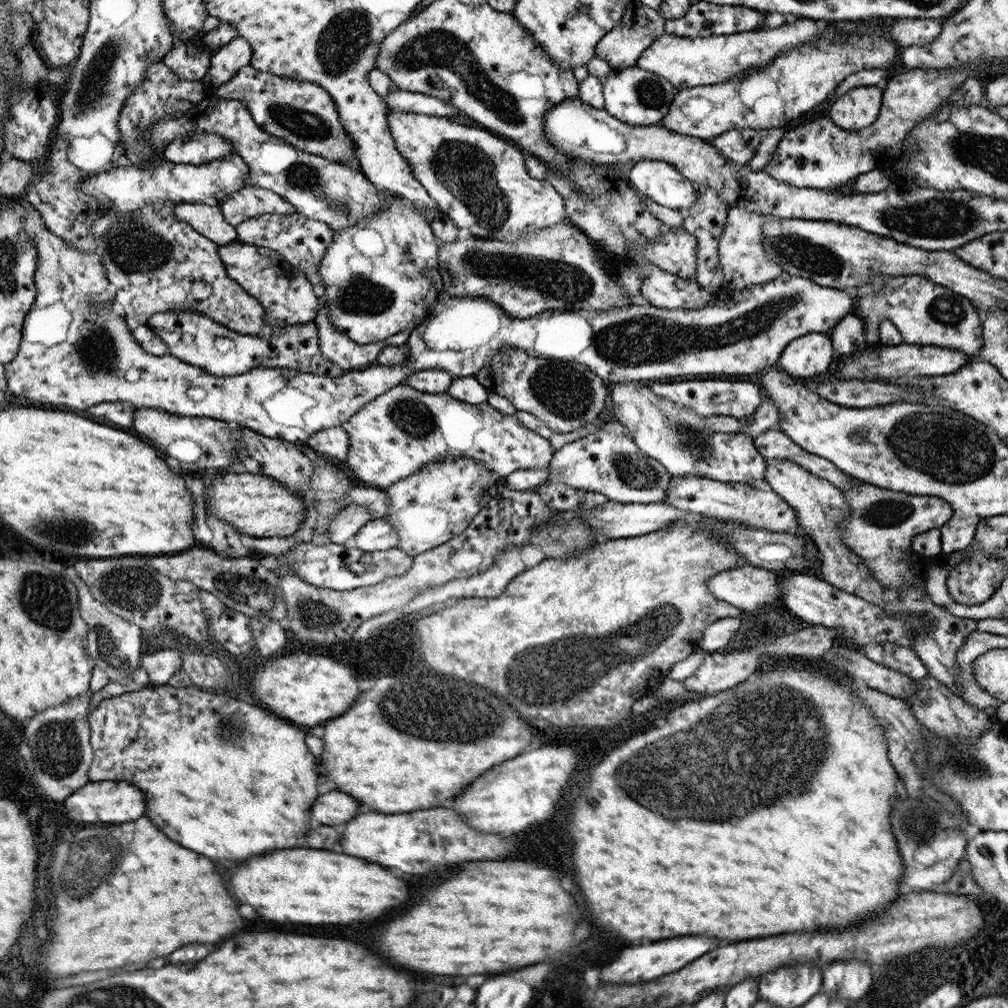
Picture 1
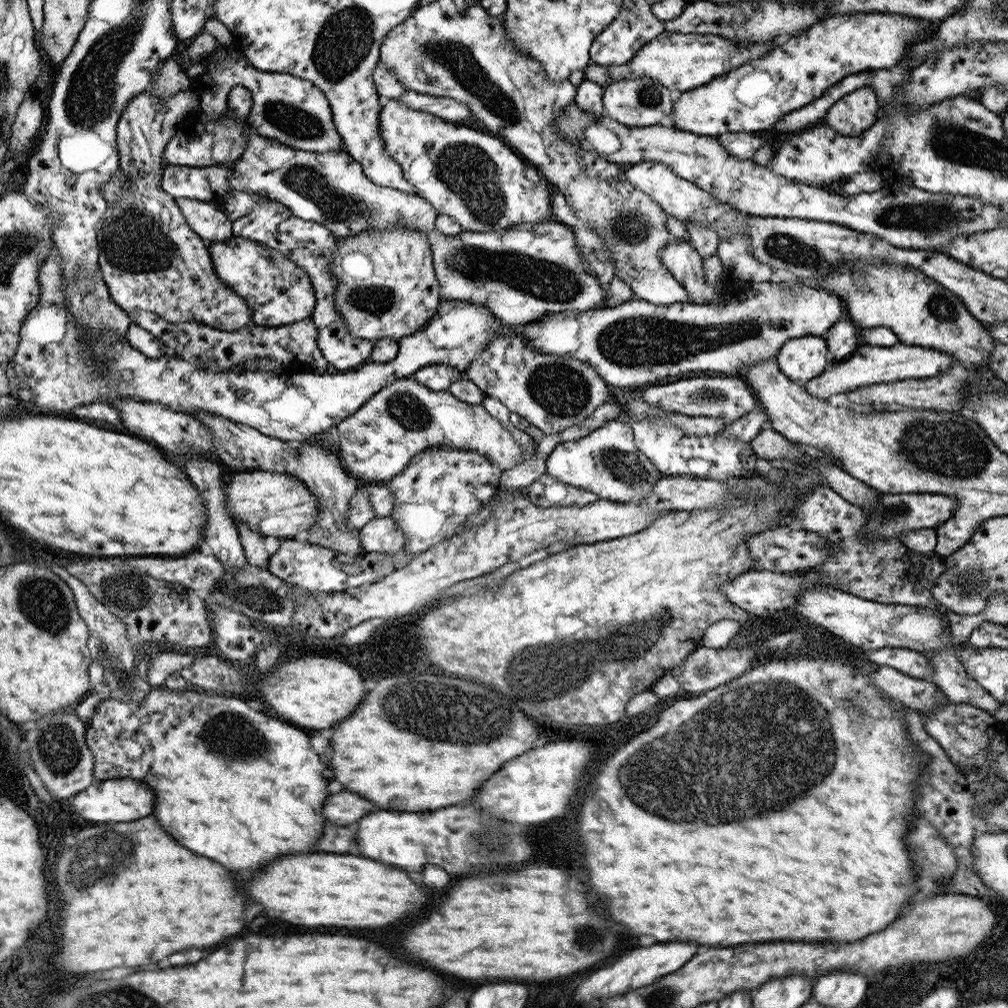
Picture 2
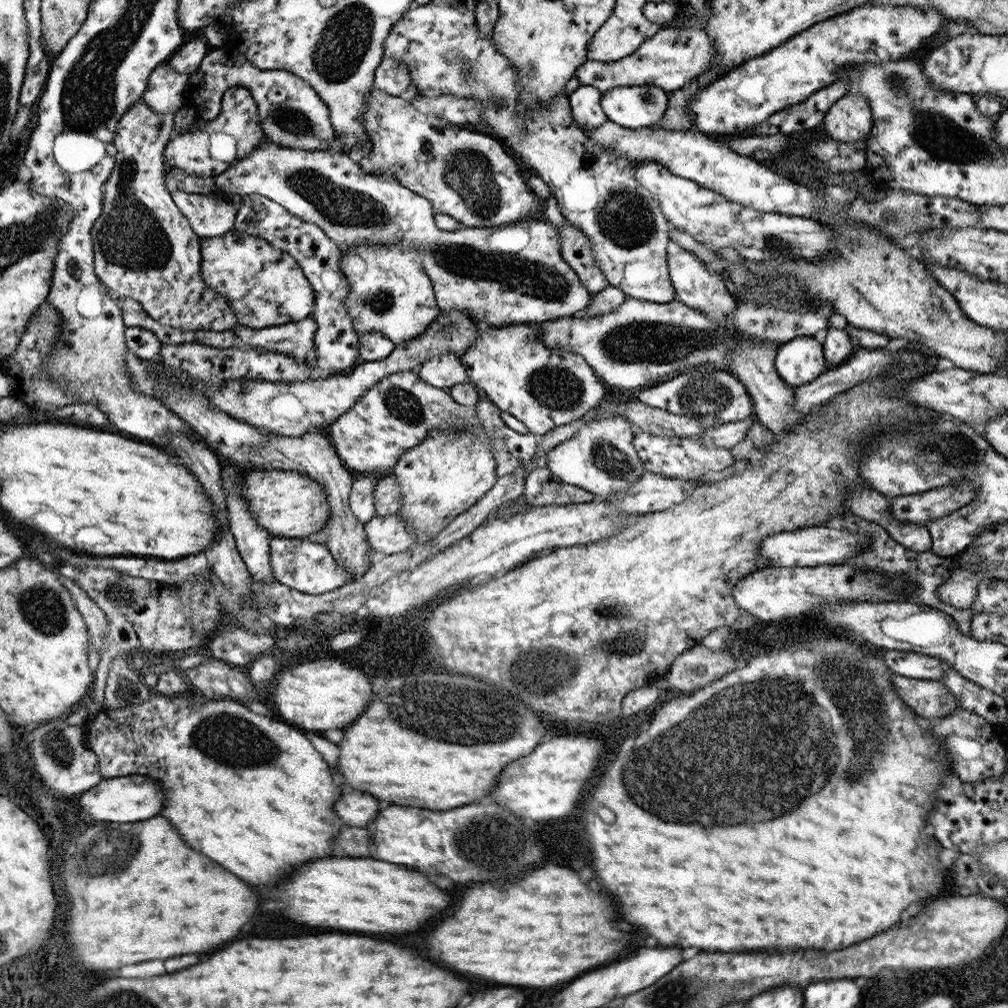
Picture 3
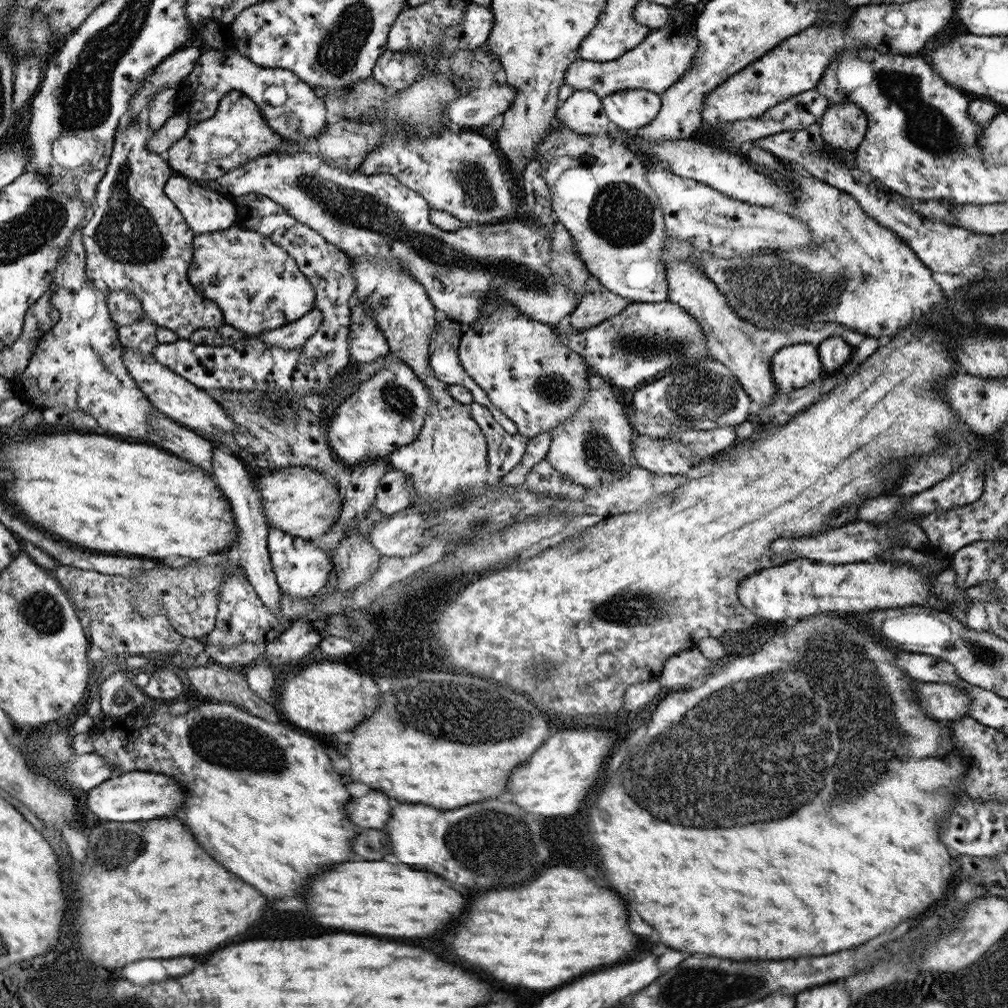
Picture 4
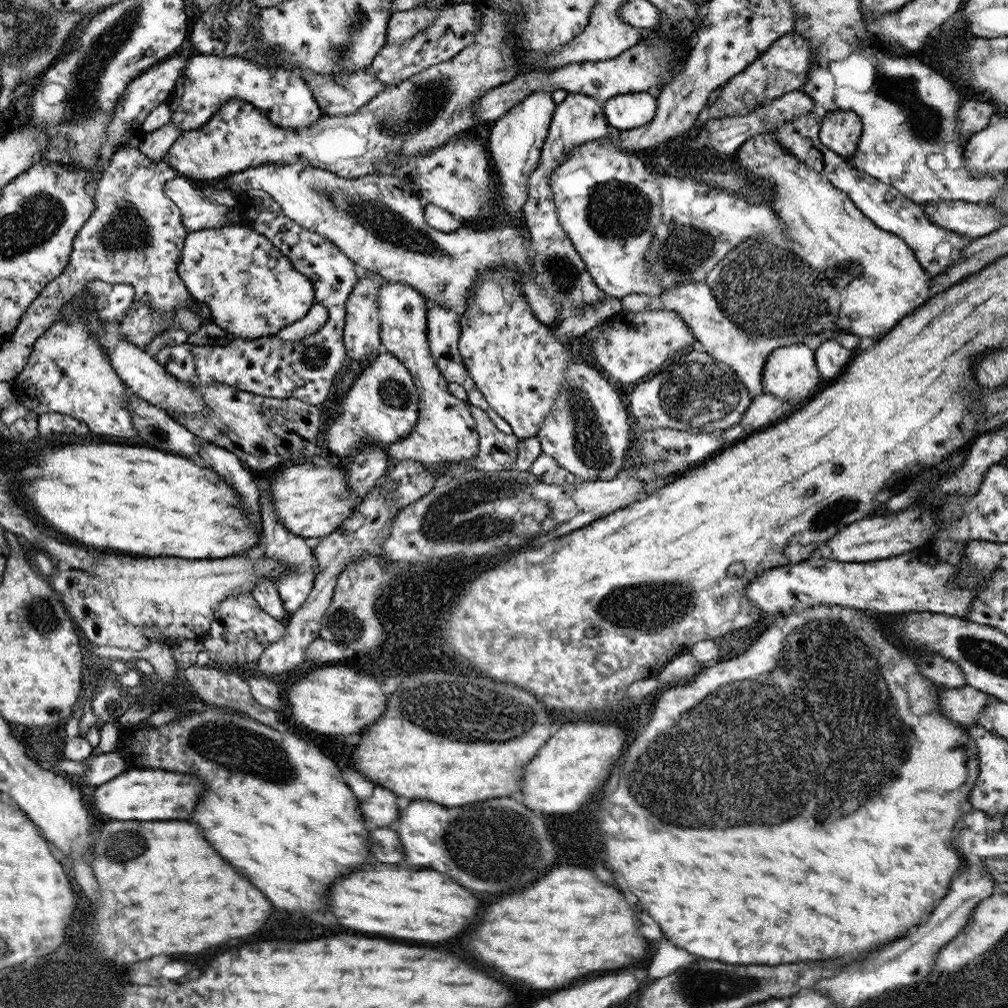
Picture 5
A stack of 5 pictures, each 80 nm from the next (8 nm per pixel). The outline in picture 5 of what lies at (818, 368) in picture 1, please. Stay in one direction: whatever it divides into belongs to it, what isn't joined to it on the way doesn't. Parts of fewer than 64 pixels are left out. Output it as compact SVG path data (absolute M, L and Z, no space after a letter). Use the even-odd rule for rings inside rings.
M802 343L784 345L773 350L762 371L763 392L780 400L795 402L820 389L821 376L817 369L814 350Z

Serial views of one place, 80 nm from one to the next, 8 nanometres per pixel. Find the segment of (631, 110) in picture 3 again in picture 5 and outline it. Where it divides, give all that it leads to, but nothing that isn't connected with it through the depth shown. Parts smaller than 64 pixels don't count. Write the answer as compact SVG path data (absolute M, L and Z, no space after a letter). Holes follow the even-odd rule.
M651 91L614 95L602 107L606 122L619 131L632 130L654 120L657 96Z

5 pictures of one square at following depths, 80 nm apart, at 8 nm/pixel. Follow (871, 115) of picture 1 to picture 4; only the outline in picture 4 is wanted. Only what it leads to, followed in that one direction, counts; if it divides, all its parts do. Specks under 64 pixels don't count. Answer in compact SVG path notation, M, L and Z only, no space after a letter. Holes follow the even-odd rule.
M832 104L818 122L828 147L836 151L856 150L863 142L867 118L856 104Z

